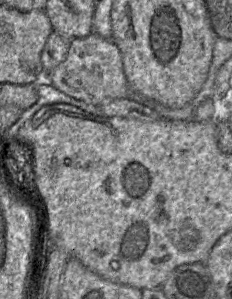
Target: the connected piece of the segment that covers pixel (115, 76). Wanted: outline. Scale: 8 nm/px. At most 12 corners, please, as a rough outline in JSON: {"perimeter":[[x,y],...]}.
{"perimeter":[[94,31],[47,74],[88,104],[130,99],[122,56]]}

